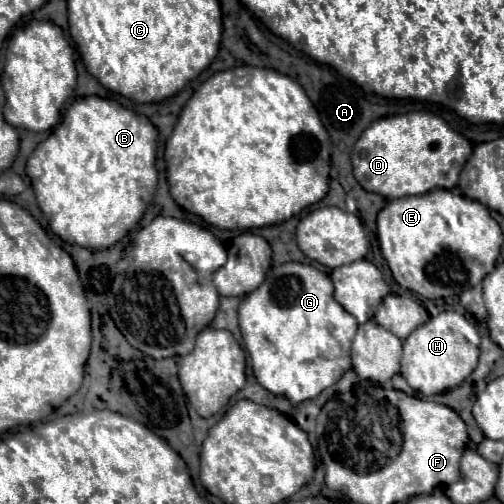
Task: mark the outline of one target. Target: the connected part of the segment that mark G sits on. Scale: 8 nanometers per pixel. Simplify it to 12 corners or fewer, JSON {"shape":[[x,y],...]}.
{"shape":[[274,265],[240,303],[258,383],[292,403],[352,369],[326,273]]}

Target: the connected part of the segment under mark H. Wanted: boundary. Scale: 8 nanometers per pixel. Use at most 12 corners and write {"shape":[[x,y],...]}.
{"shape":[[453,309],[404,339],[400,371],[426,397],[480,361],[485,322]]}

